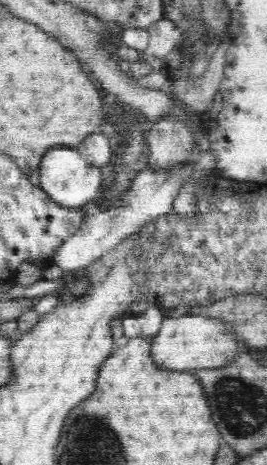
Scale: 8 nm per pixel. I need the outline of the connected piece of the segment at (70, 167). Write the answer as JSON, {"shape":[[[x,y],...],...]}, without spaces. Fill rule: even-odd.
{"shape":[[[52,147],[39,165],[39,186],[59,206],[71,210],[83,208],[97,199],[98,191],[104,187],[104,173],[72,147]]]}

